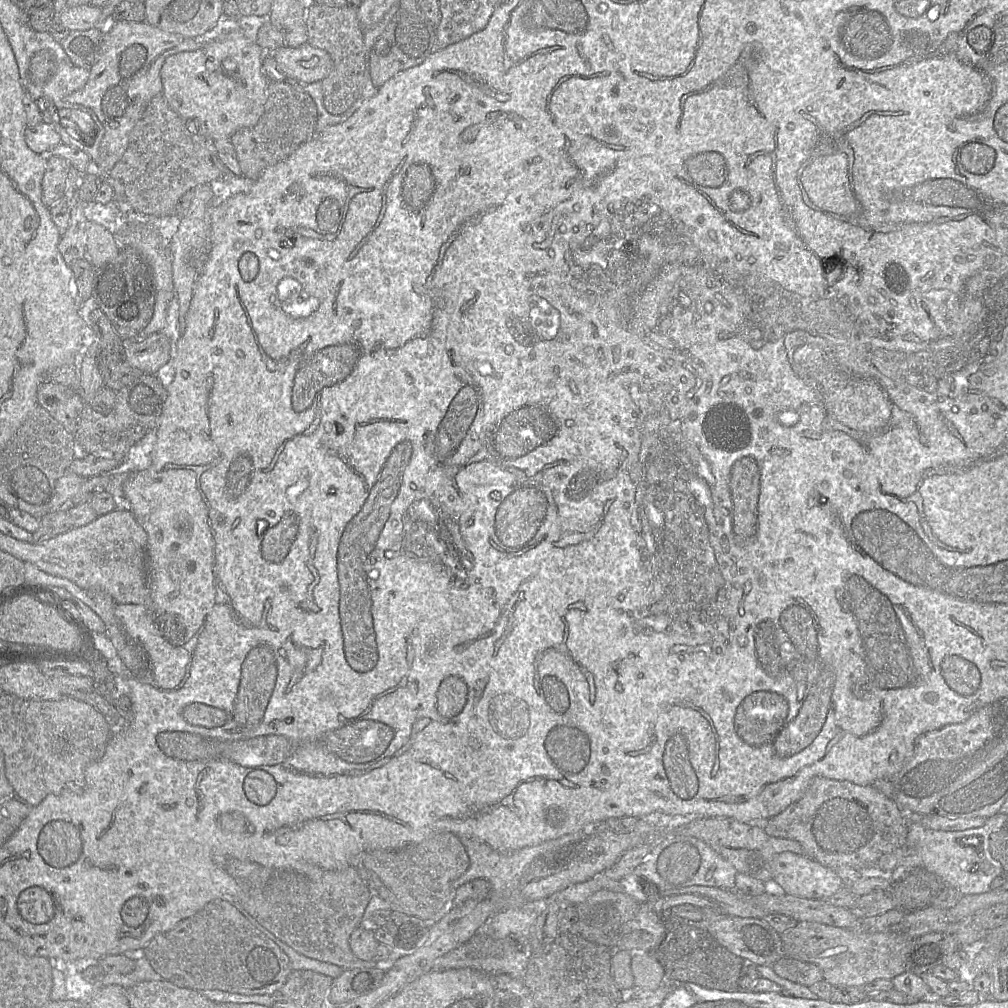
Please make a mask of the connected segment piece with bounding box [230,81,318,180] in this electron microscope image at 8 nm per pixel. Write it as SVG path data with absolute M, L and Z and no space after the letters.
M269 81L264 112L256 125L238 130L230 141L235 148L242 177L258 179L268 168L284 161L315 136L317 107L311 96L286 82Z

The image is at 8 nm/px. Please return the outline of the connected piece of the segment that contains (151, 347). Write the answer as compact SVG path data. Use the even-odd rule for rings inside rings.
M164 331L143 340L124 340L124 361L144 373L156 374L172 357L173 343Z

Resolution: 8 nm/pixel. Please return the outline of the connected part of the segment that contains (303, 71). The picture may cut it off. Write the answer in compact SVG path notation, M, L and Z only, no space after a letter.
M308 42L295 48L284 45L272 54L286 77L304 84L322 81L333 69L329 53Z

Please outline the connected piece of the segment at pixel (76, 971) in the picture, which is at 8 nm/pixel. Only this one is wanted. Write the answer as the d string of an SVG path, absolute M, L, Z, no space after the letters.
M48 958L52 968L61 971L65 976L66 998L79 1002L89 1003L97 993L97 984L87 982L82 971L90 964L98 960L64 960L62 958Z

